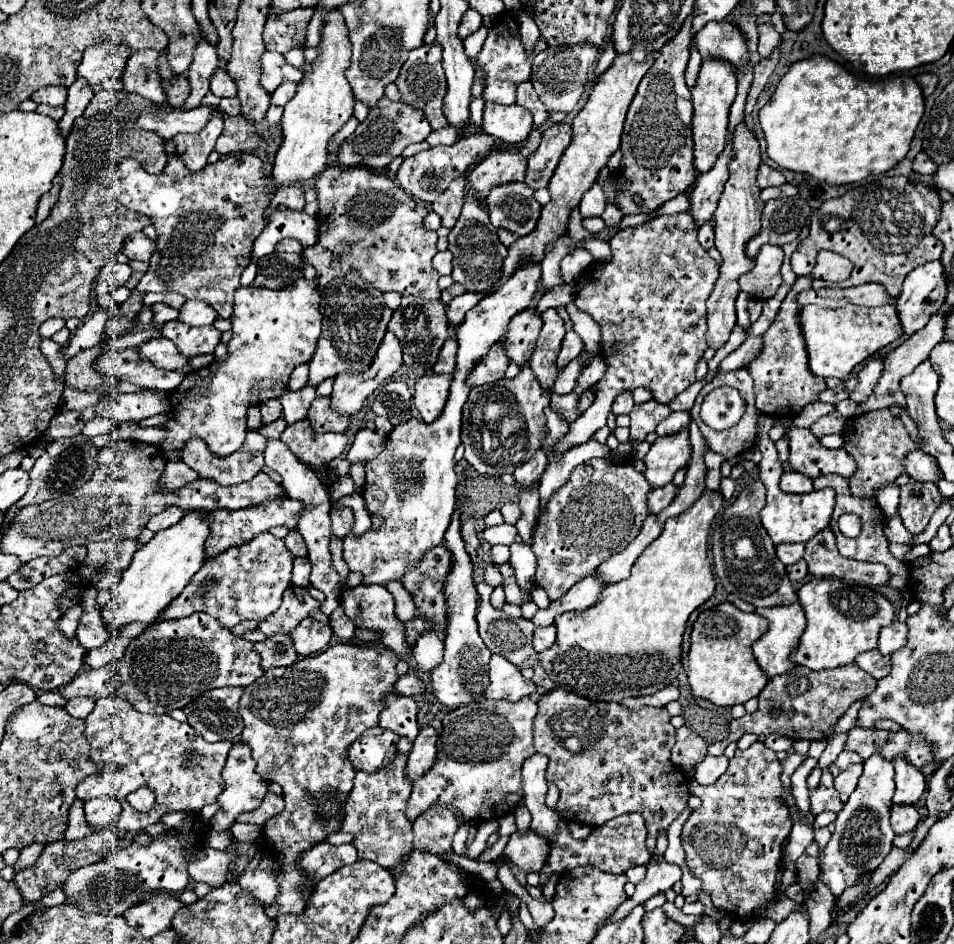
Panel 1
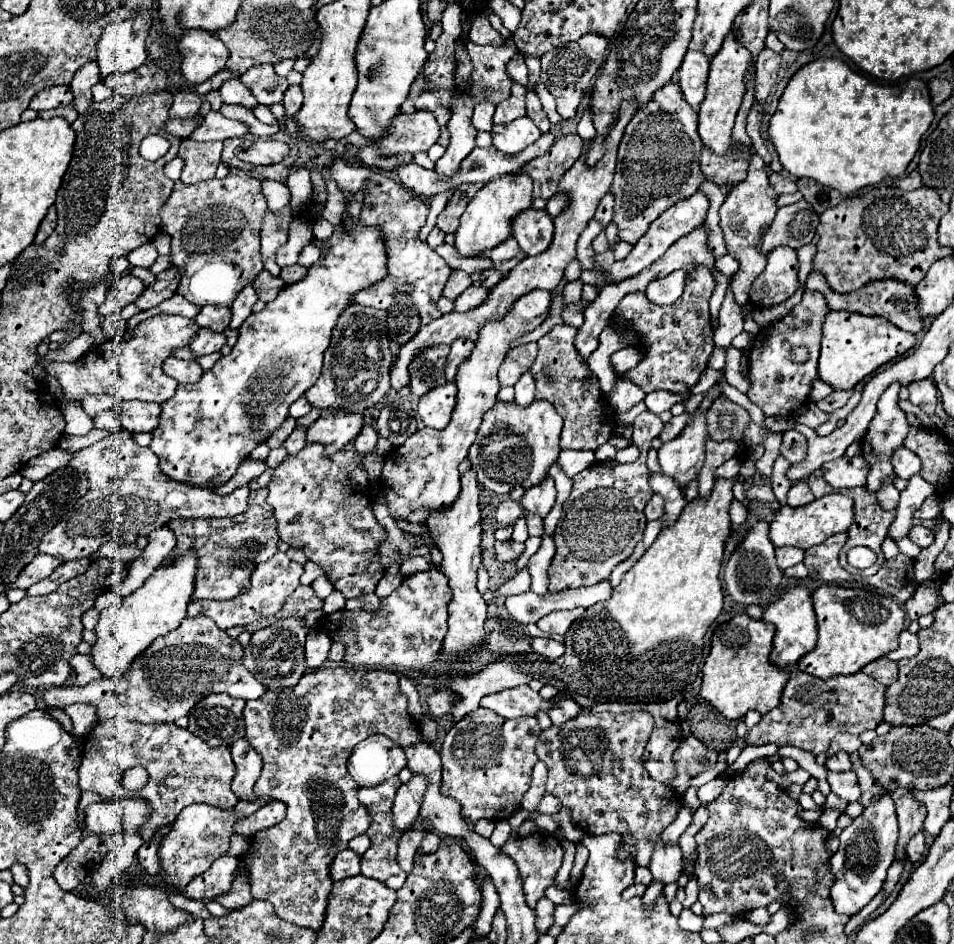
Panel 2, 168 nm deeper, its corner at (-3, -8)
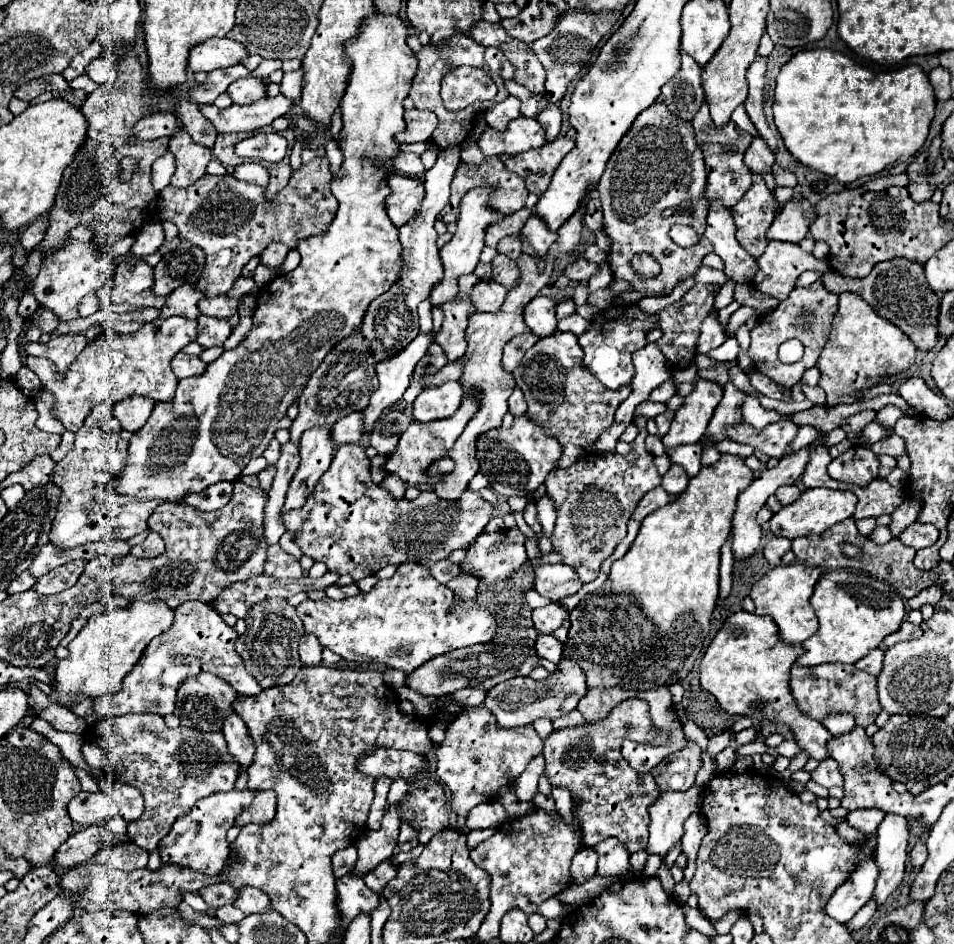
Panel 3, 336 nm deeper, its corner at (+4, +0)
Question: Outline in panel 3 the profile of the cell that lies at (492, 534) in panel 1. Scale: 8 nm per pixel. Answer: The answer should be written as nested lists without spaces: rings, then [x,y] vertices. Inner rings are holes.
[[[502,529],[496,533],[482,533],[474,547],[468,549],[464,563],[460,569],[468,573],[478,571],[482,579],[494,583],[508,577],[522,563],[526,563],[528,555],[524,549],[524,533],[520,529]]]

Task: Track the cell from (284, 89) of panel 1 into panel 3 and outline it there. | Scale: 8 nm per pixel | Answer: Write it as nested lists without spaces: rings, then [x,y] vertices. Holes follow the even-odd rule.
[[[292,71],[292,73],[284,73],[282,83],[280,83],[280,93],[284,97],[288,97],[290,101],[298,101],[300,91],[302,91],[302,71]]]

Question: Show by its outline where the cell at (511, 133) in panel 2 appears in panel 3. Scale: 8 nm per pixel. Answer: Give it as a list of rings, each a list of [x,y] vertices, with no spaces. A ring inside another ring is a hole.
[[[522,115],[510,121],[506,131],[496,131],[488,127],[478,139],[478,147],[488,157],[500,155],[500,153],[518,155],[524,149],[534,149],[534,147],[540,147],[542,143],[546,143],[546,139],[538,121]]]

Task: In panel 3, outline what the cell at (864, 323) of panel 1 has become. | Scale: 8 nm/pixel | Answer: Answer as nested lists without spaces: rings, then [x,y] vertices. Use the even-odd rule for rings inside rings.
[[[854,293],[840,295],[830,339],[826,341],[816,363],[822,373],[818,385],[826,391],[828,403],[836,403],[840,397],[852,397],[854,391],[880,383],[882,377],[906,371],[914,361],[916,347],[904,331],[878,317],[874,309],[862,301],[862,297]]]

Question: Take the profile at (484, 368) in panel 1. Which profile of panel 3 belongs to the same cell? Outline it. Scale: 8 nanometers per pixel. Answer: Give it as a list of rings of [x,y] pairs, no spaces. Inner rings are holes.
[[[534,333],[516,335],[510,343],[506,343],[506,345],[504,345],[502,367],[504,367],[508,373],[512,373],[512,371],[520,365],[520,361],[522,361],[524,353],[526,353],[526,351],[536,343],[536,341],[538,341],[538,337],[536,337]]]

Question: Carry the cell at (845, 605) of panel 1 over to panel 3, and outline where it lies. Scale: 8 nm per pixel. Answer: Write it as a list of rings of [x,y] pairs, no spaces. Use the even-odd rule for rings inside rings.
[[[828,571],[824,573],[810,599],[812,609],[818,617],[818,631],[814,637],[802,643],[804,653],[796,659],[796,665],[814,667],[822,663],[856,663],[866,657],[872,649],[880,647],[886,635],[898,631],[904,619],[902,597],[884,581],[870,575],[852,571]]]

